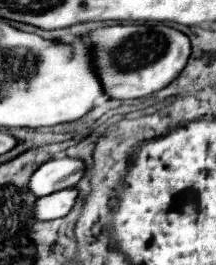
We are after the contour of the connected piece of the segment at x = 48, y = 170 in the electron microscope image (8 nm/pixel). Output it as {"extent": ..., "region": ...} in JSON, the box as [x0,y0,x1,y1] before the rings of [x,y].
{"extent":[27,159,85,197],"region":[[[49,159],[33,173],[27,187],[35,197],[45,197],[49,193],[75,187],[83,175],[83,169],[85,165],[79,159]]]}

